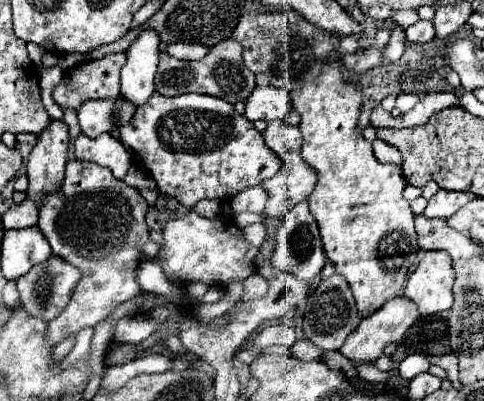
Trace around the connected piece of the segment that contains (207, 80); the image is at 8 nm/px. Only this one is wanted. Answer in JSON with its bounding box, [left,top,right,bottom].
[155,39,255,103]

